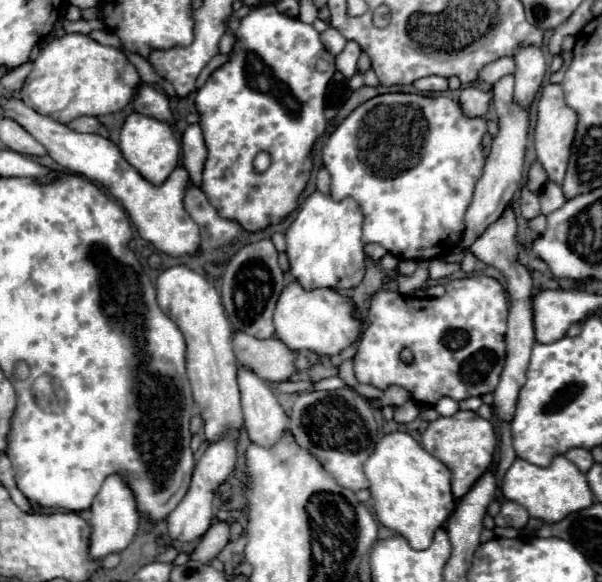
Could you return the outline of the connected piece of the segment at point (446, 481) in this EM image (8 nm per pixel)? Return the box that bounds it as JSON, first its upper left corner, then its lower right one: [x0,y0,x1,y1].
[364,434,454,550]

